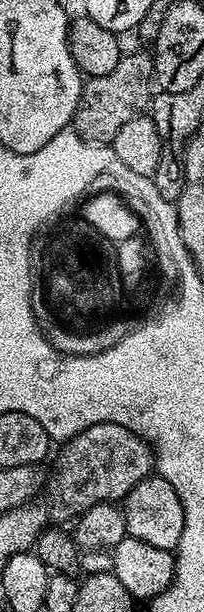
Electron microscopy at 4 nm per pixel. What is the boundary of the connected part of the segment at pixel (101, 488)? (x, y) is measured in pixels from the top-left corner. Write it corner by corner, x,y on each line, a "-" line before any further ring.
91,422
83,432
78,432
73,436
74,433
61,445
62,453
54,464
54,473
51,476
49,473
45,481
44,496
46,492
48,503
55,504
58,508
71,508
74,514
81,514
97,504
112,504
125,500
132,486
136,486
136,482
151,475
152,453
149,444
124,426

